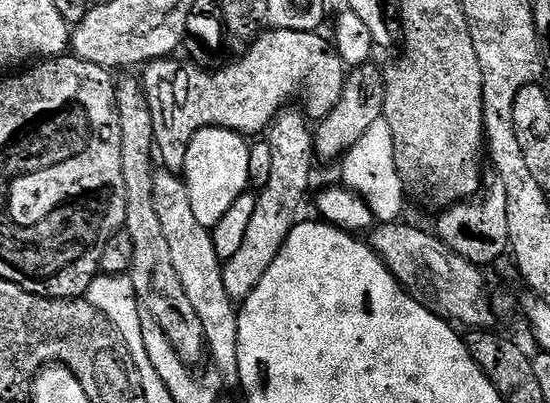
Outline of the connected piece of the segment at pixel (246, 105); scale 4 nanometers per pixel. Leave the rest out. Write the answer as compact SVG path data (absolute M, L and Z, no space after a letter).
M262 30L261 34L248 44L246 51L249 52L222 71L204 71L193 63L180 63L177 57L154 59L144 68L143 86L147 101L151 105L151 121L155 129L153 142L160 166L174 173L184 172L187 145L191 145L195 133L205 127L222 127L228 131L237 131L246 137L257 137L268 132L273 120L286 110L288 103L285 102L296 95L301 95L302 101L305 102L303 110L310 120L325 119L335 109L335 105L339 104L347 66L338 55L336 46L323 36L324 34L316 31Z

